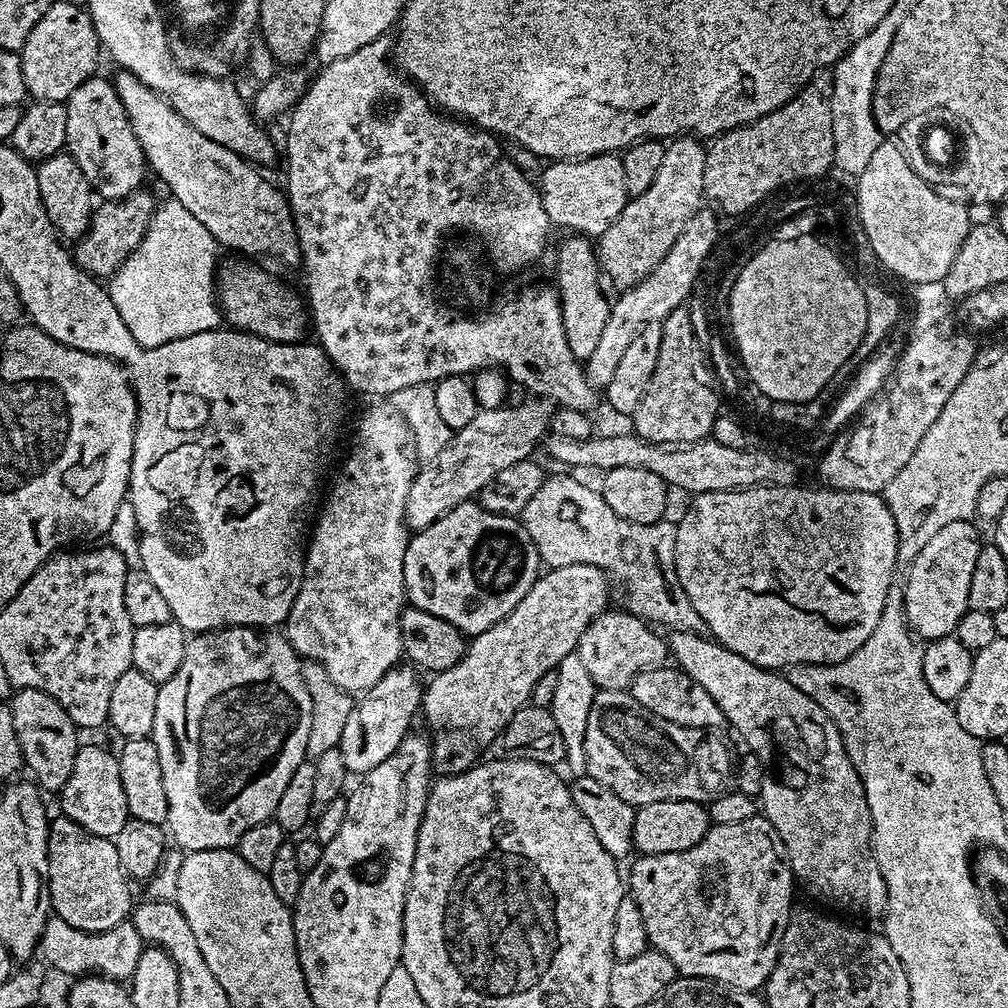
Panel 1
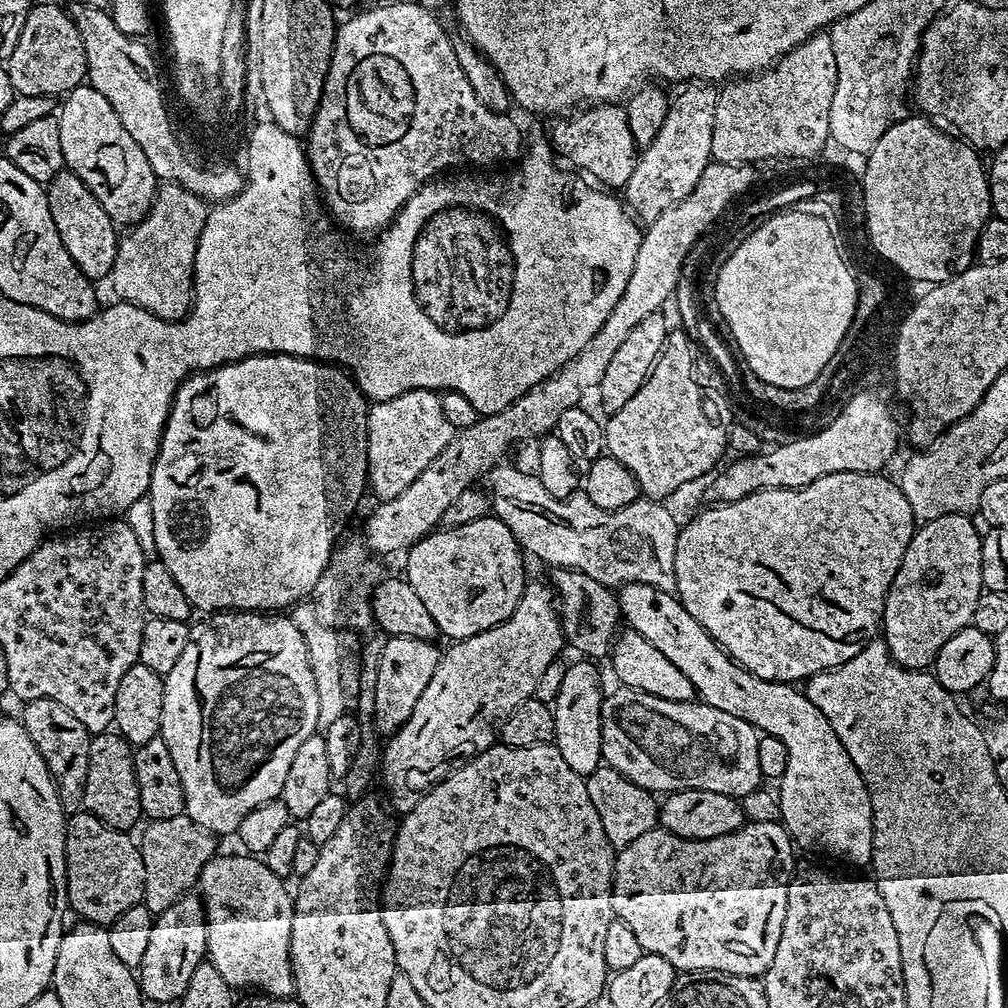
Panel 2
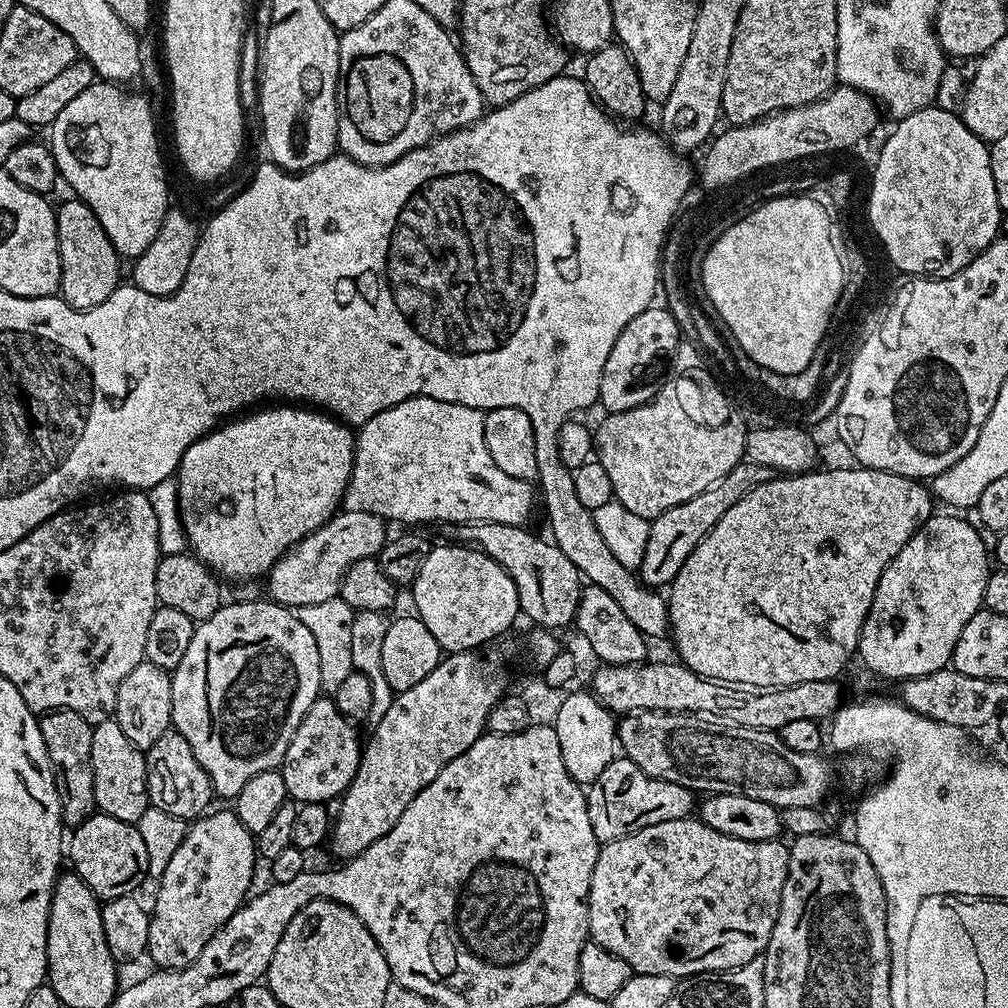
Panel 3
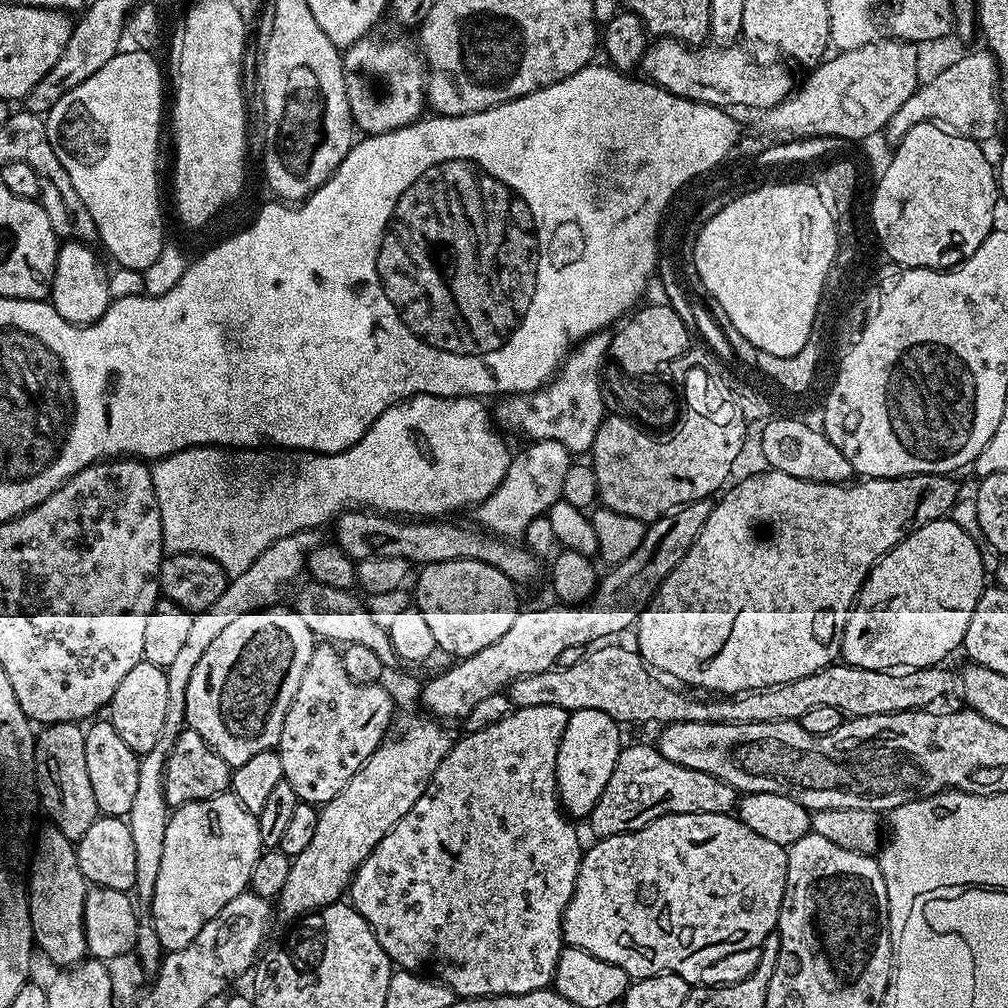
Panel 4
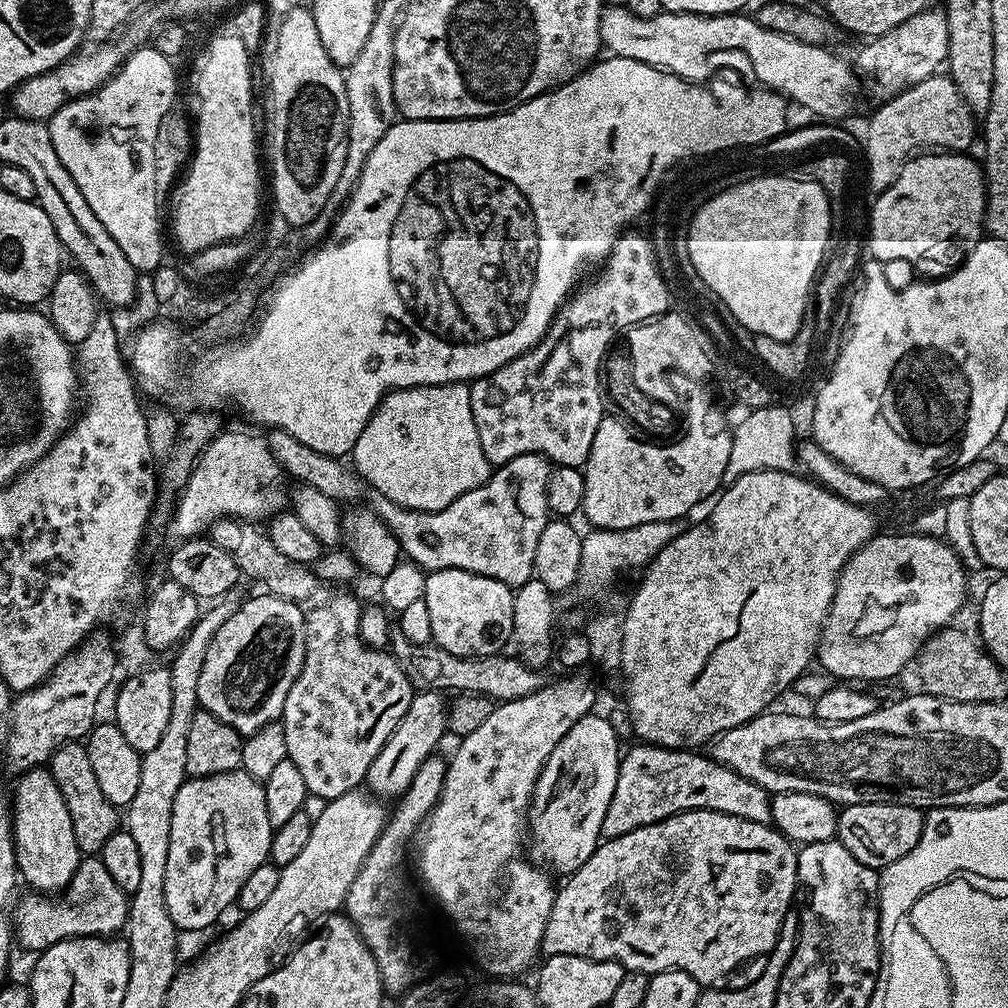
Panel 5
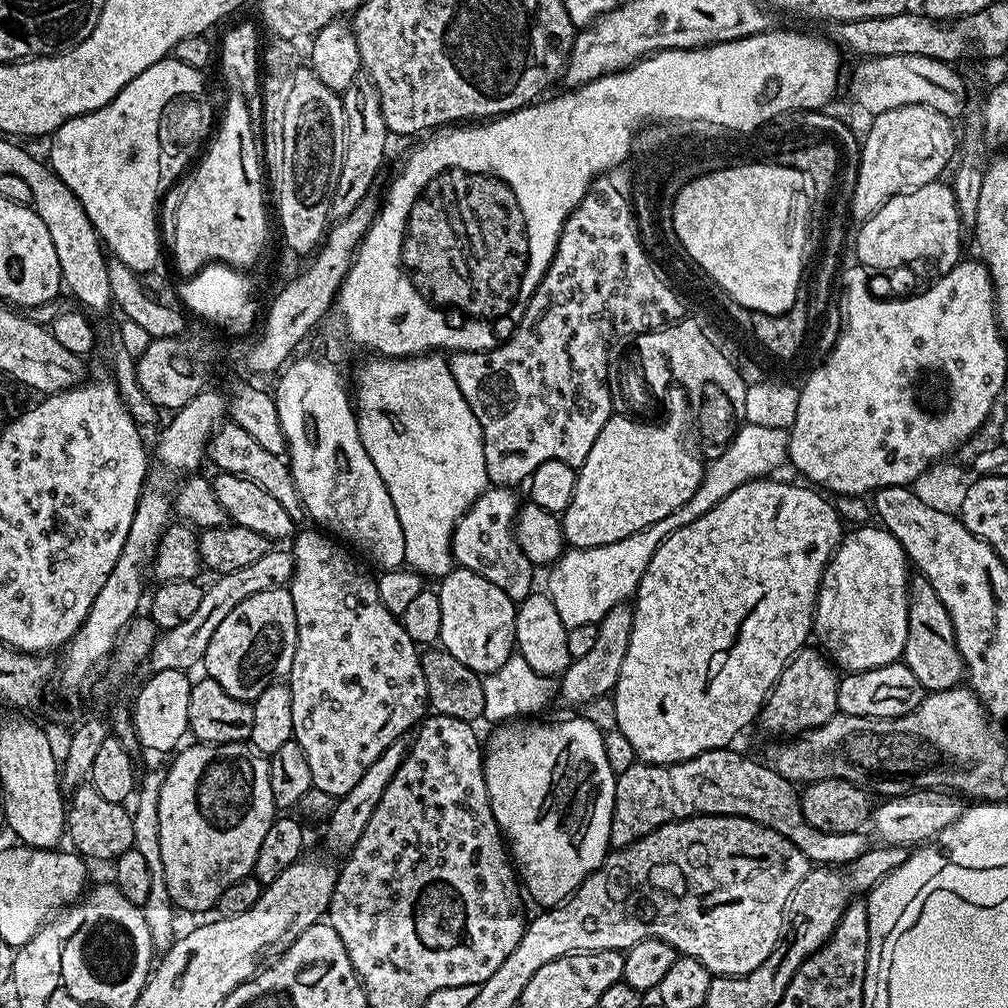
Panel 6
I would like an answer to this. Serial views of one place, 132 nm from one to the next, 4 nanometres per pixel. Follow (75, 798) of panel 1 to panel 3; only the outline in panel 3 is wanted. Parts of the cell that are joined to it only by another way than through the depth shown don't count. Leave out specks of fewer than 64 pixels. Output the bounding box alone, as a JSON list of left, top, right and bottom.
[90,718,149,825]

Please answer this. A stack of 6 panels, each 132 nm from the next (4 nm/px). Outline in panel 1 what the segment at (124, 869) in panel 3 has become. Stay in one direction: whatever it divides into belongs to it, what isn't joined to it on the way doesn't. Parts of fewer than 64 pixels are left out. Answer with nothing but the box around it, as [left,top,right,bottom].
[50,826,134,932]

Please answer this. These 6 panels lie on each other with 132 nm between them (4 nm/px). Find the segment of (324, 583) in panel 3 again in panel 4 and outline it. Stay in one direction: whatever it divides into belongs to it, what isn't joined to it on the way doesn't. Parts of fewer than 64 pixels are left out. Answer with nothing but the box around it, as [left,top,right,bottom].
[126,534,310,902]

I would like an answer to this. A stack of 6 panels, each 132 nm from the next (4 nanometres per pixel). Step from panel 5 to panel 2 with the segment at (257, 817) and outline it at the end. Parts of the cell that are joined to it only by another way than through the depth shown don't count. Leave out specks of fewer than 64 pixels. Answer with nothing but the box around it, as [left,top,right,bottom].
[138,894,208,1004]

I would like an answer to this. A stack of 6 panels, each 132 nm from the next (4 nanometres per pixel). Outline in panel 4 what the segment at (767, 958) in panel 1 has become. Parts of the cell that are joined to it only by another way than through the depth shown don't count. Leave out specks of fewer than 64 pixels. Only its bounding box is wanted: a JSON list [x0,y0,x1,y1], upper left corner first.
[562,812,788,982]

